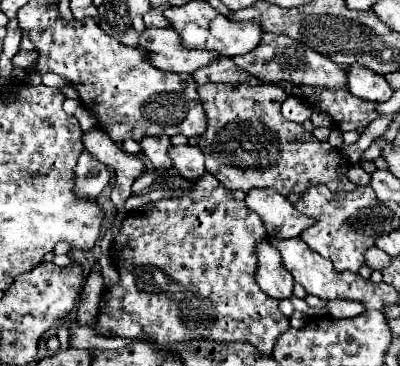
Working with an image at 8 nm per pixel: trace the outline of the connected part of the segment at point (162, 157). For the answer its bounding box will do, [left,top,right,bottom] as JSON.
[140,135,172,177]

